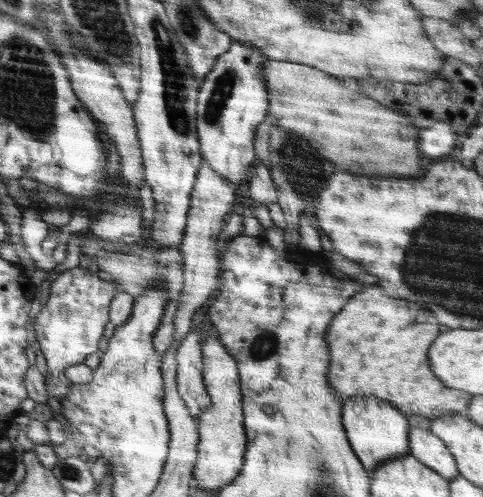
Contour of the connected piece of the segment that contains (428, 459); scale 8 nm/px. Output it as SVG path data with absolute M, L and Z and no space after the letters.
M412 429L409 432L409 450L412 456L447 481L460 475L452 453L430 430Z

